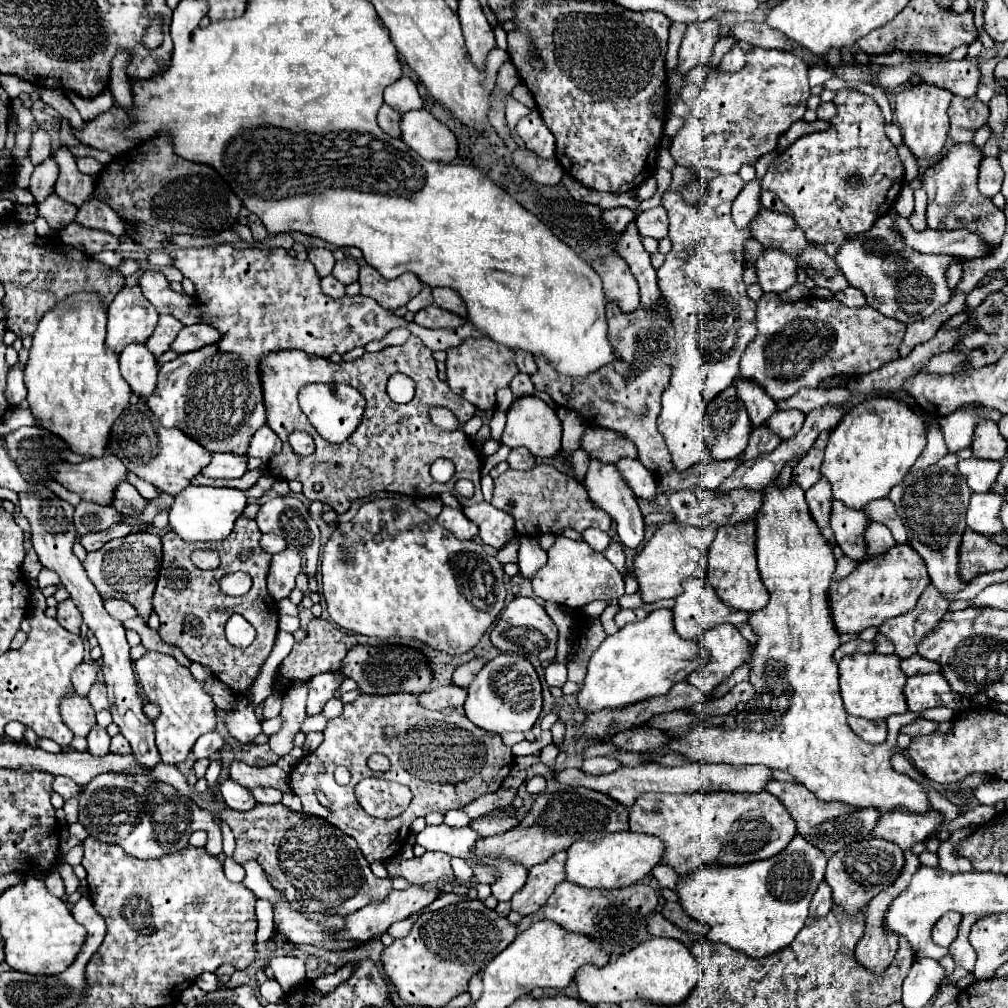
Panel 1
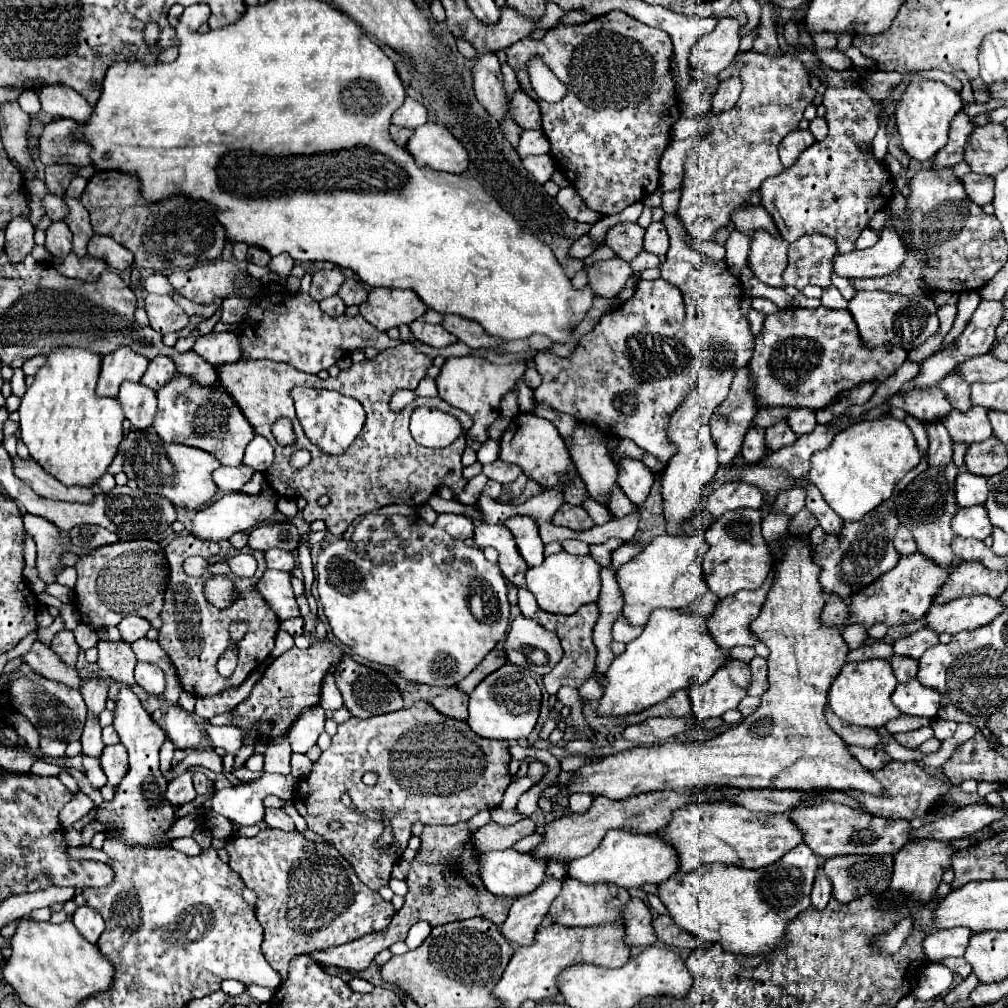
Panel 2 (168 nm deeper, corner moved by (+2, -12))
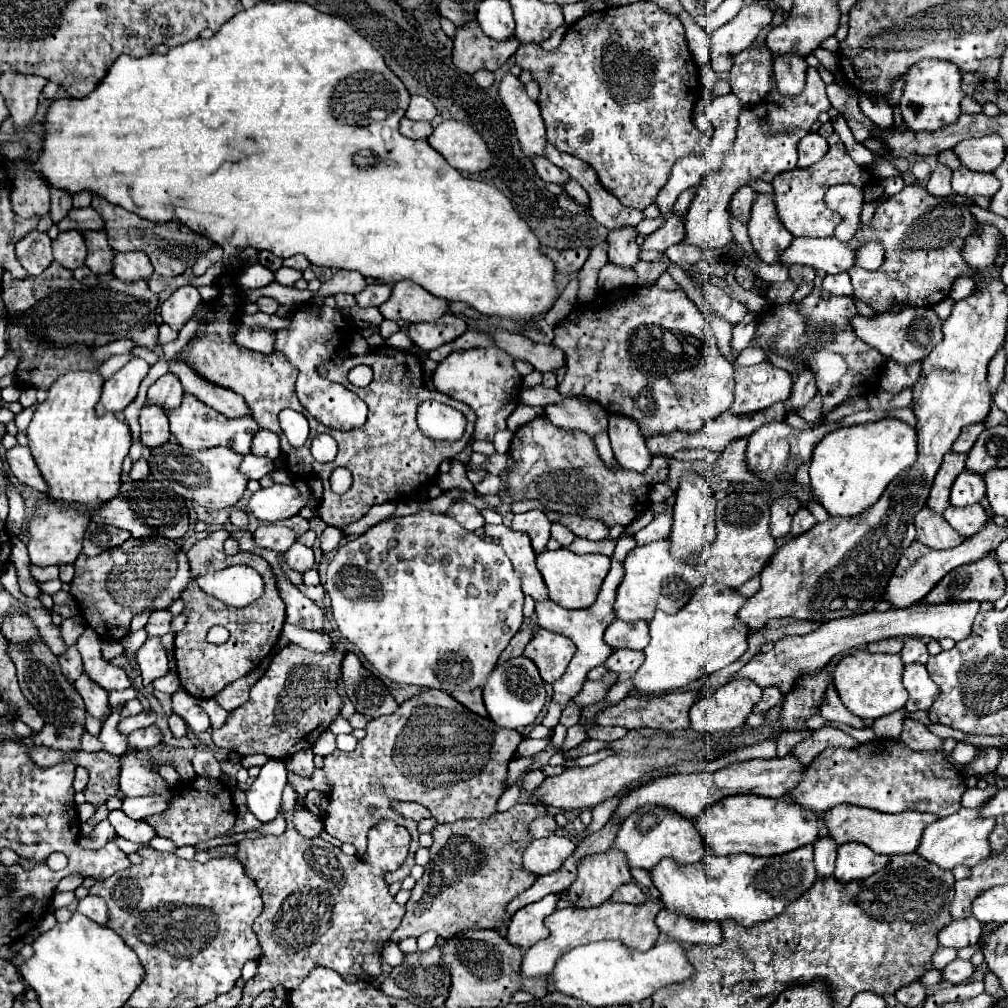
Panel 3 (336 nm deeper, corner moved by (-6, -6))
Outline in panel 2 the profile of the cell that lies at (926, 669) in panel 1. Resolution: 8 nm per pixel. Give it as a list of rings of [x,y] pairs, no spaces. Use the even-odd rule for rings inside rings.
[[[892,656],[890,664],[894,668],[894,676],[898,682],[906,682],[910,678],[916,678],[918,672],[918,660],[914,658],[906,658],[906,656]]]

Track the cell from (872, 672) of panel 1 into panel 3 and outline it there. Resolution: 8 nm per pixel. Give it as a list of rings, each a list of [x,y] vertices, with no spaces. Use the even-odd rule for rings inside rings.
[[[852,650],[834,668],[834,686],[842,704],[862,720],[876,720],[904,708],[908,692],[902,686],[904,664],[900,654],[870,654],[868,650]]]

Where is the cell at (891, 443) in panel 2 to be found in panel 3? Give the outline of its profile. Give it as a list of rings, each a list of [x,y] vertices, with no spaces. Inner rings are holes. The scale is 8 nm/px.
[[[898,418],[840,428],[824,436],[814,450],[810,464],[812,490],[830,516],[856,516],[878,502],[896,474],[912,466],[916,458],[916,430]]]

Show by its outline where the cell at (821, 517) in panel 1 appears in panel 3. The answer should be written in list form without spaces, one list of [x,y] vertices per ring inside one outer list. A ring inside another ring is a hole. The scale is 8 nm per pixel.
[[[800,508],[800,510],[794,514],[794,520],[792,520],[792,534],[800,536],[800,534],[808,532],[812,526],[816,526],[814,514],[812,514],[808,508]]]

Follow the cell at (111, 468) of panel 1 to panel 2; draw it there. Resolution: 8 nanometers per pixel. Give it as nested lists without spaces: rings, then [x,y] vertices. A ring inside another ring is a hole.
[[[14,458],[14,474],[28,484],[38,496],[50,498],[50,500],[66,500],[66,502],[92,502],[94,492],[88,488],[68,488],[60,484],[54,476],[44,472],[38,462],[34,460],[22,460]]]

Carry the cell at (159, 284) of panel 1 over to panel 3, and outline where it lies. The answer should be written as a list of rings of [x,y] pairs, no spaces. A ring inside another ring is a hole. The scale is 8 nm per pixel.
[[[182,286],[178,290],[174,290],[170,294],[170,298],[166,298],[160,306],[160,314],[162,320],[172,328],[172,330],[180,330],[196,312],[196,308],[200,306],[202,298],[198,294],[196,288],[192,286]]]

